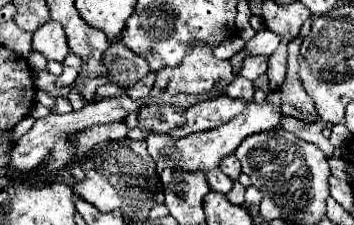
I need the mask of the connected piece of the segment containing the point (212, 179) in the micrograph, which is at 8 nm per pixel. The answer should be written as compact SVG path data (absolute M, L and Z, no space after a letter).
M219 168L209 170L207 172L207 180L209 180L211 190L219 192L219 194L227 194L233 188L233 180L229 180L229 176L225 176Z

